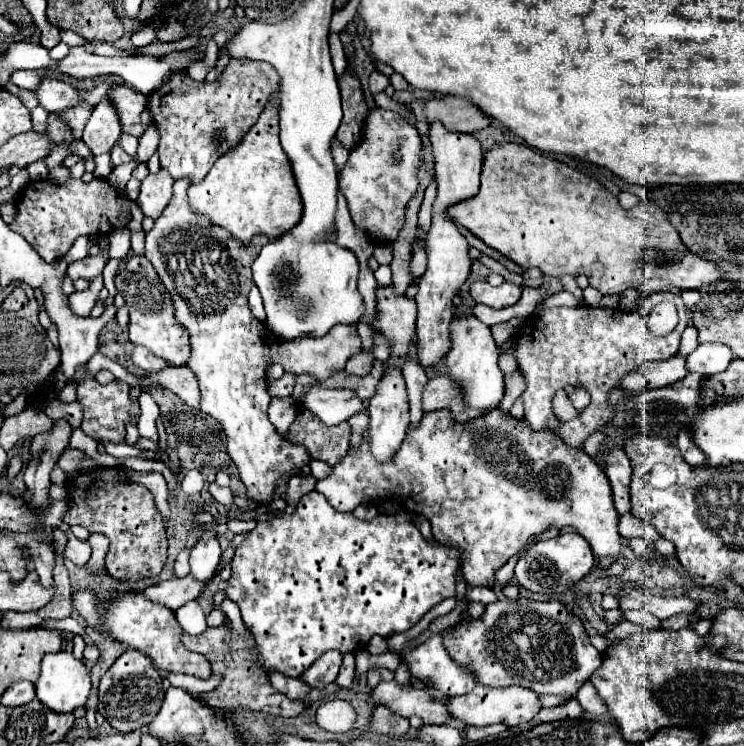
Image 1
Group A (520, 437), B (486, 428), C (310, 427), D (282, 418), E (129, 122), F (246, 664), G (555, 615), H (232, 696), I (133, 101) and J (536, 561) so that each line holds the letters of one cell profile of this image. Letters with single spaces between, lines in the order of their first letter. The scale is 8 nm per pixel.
A B
C
D
E I
F H
G
J

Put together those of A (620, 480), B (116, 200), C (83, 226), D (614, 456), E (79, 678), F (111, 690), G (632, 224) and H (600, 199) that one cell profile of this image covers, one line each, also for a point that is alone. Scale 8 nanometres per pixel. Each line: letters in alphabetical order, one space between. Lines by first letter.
A D
B C
E
F
G H

